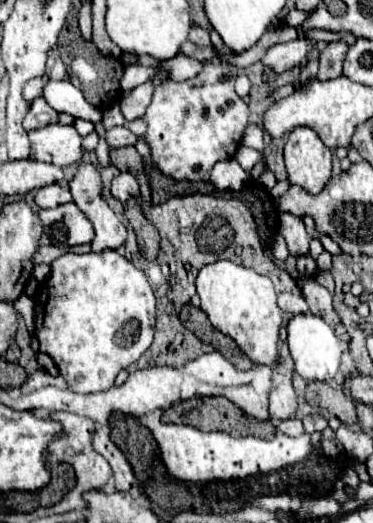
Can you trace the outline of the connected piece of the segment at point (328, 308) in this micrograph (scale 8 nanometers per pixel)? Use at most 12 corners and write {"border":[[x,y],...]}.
{"border":[[311,277],[297,279],[311,313],[323,317],[349,345],[333,295]]}

